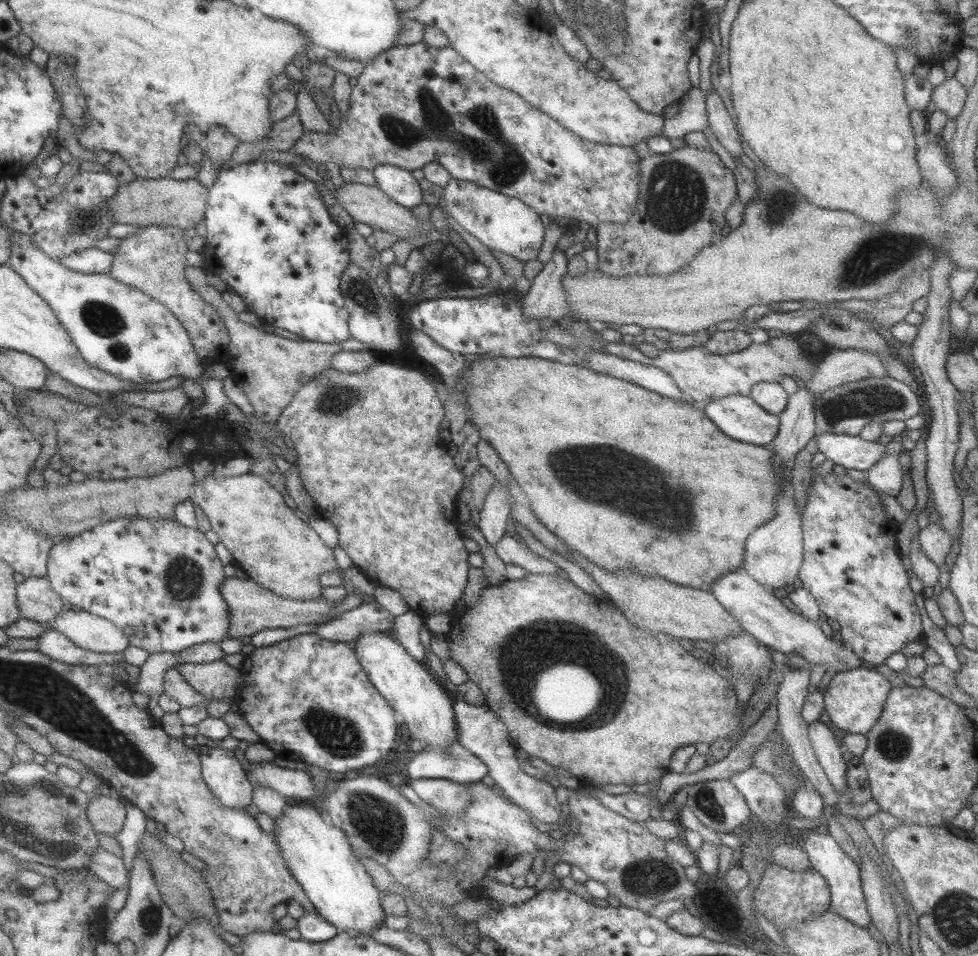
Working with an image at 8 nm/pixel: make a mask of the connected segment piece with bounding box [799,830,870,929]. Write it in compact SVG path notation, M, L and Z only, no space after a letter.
M811 830L807 832L804 841L801 841L799 845L802 851L807 854L811 867L819 872L829 885L830 910L839 916L843 916L851 924L857 924L857 926L865 929L869 924L870 916L866 909L857 864L841 850L841 846L827 832Z

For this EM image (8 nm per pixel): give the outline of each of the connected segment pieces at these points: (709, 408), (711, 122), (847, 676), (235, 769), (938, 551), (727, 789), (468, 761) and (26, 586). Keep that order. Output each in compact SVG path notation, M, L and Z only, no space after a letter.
M740 394L727 395L717 400L708 402L703 408L707 418L715 424L723 434L729 438L742 443L753 444L755 446L768 446L777 434L779 428L778 415L771 414L763 410L750 395L743 396Z
M713 90L704 96L704 105L708 127L716 140L731 156L739 159L742 153L742 137L738 133L738 129L735 128L733 120L729 117L721 97Z
M868 665L834 673L829 685L822 691L824 712L827 713L831 724L842 731L865 735L879 719L890 688L889 682Z
M212 742L195 749L200 758L202 779L221 805L244 811L249 804L252 804L252 786L247 781L245 771L242 770L241 764L235 758L233 751L223 750L217 746L217 743Z
M929 522L924 528L918 529L917 543L927 557L939 567L944 564L945 556L952 544L951 533L941 529L939 522Z
M708 780L688 785L683 790L680 802L698 819L699 824L715 835L731 833L733 828L746 823L750 815L743 795L728 780Z
M454 743L445 751L423 748L405 764L410 779L445 779L459 784L475 783L487 774L487 765L469 750Z
M24 577L23 581L16 583L16 601L19 616L37 623L51 624L63 610L61 597L53 591L45 577Z

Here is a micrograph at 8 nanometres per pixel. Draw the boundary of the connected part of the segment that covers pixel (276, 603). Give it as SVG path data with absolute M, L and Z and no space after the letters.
M225 577L219 584L219 593L229 611L229 628L227 638L239 636L252 636L259 630L266 628L291 628L298 624L311 624L323 620L335 605L320 594L319 596L305 599L290 599L279 596L257 582L247 578Z

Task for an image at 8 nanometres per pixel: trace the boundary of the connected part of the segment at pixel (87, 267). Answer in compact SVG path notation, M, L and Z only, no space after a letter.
M89 247L86 250L75 252L73 255L65 256L59 261L64 268L69 268L79 274L102 274L109 271L113 258L109 252L98 250L97 247Z

